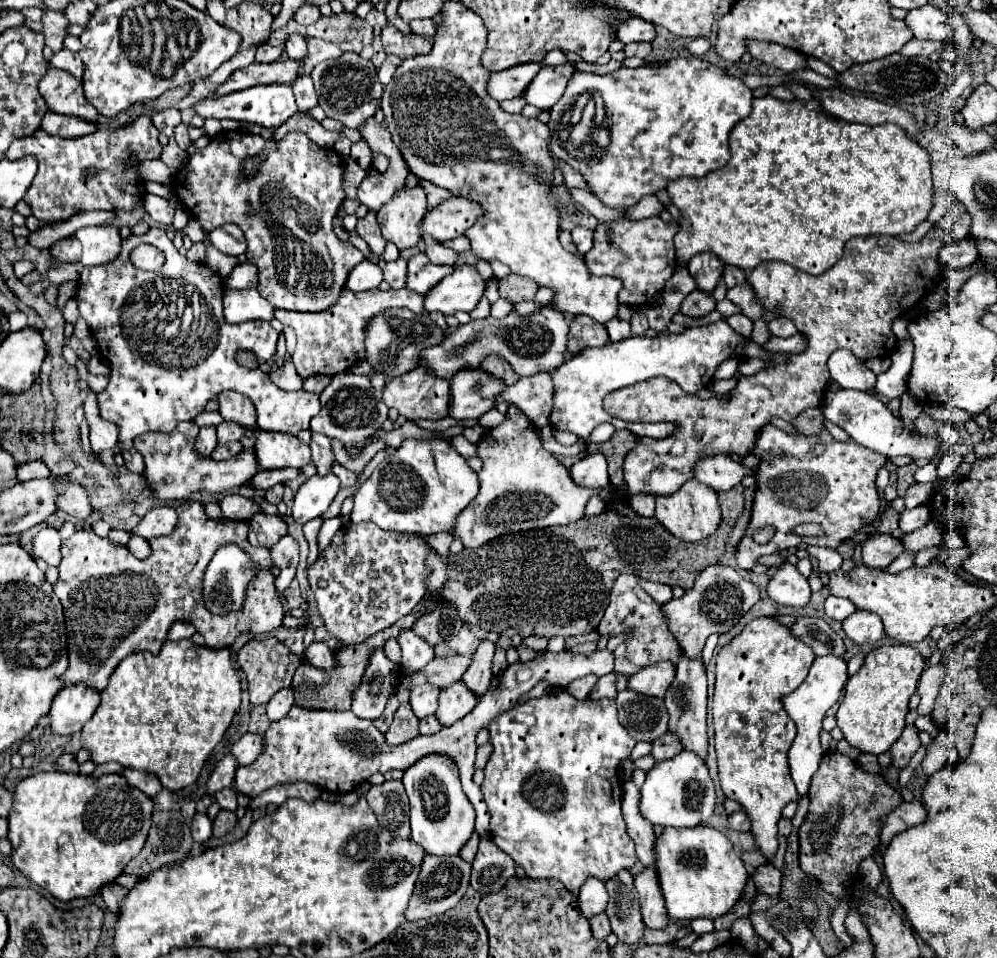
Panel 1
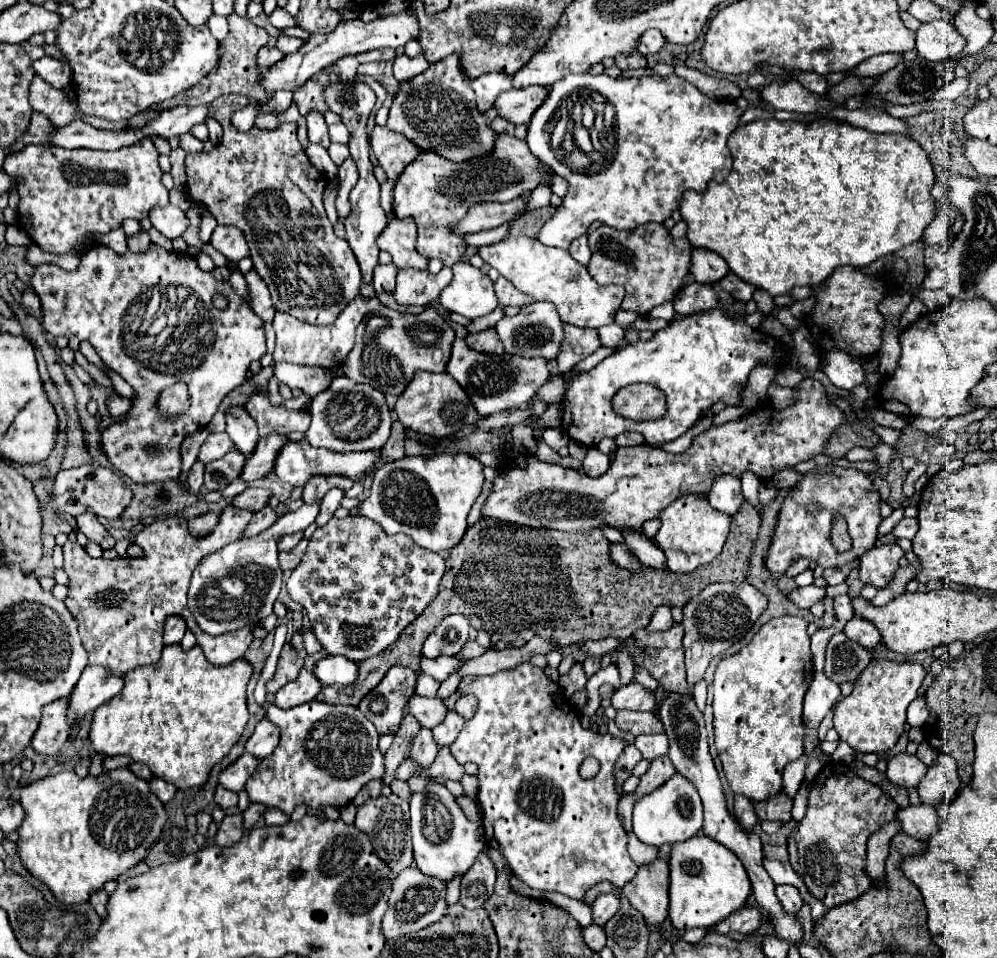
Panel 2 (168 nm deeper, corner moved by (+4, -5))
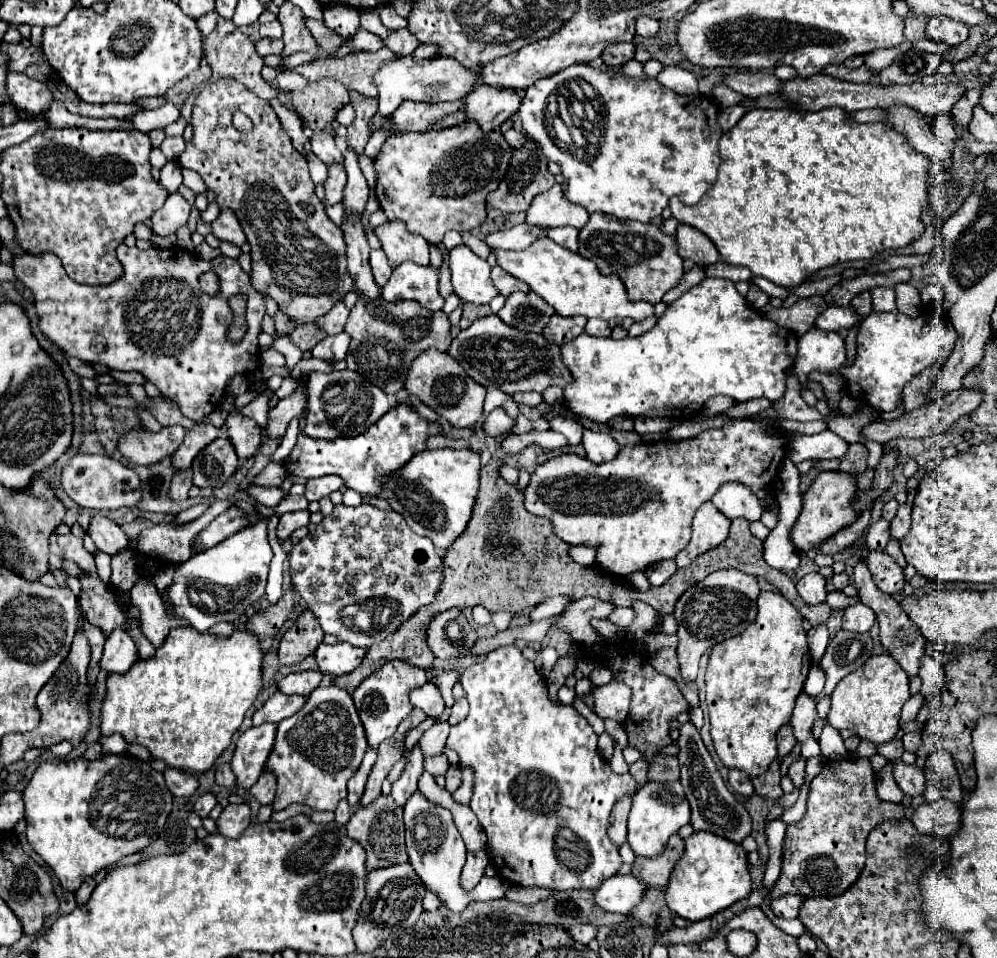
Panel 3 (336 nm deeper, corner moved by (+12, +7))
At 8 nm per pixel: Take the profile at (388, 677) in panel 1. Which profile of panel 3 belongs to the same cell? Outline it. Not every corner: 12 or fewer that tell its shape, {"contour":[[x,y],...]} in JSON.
{"contour":[[391,659],[353,691],[377,747],[413,709],[425,669]]}

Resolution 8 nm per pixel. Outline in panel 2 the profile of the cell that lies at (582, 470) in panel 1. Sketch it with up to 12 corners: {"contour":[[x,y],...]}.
{"contour":[[589,447],[583,471],[599,477],[609,469],[609,457]]}

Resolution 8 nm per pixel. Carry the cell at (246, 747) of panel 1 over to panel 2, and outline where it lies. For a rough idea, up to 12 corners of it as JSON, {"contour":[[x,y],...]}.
{"contour":[[261,719],[245,751],[265,759],[279,743],[279,729]]}

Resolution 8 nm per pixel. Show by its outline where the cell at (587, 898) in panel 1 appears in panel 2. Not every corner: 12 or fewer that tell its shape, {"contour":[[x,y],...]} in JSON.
{"contour":[[613,893],[591,903],[595,925],[603,927],[621,903]]}

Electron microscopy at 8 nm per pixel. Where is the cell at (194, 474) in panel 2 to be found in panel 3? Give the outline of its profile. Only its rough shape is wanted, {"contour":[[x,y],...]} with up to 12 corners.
{"contour":[[191,469],[177,471],[171,483],[171,499],[187,499],[193,487]]}

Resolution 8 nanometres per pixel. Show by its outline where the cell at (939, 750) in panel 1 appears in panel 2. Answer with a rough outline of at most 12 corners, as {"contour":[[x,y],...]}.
{"contour":[[939,753],[917,793],[941,807],[957,797],[956,760]]}

